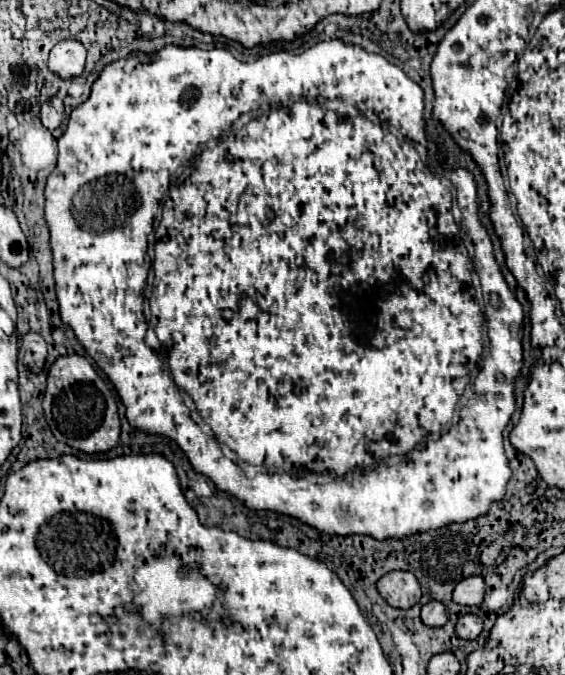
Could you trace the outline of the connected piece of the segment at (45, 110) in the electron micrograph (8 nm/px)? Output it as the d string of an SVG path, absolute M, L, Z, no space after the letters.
M49 98L41 106L41 122L45 128L55 130L63 120L63 102L59 98Z

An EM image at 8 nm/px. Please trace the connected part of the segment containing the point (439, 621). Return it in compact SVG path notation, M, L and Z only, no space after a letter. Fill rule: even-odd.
M431 600L425 606L421 606L421 620L425 626L433 626L433 628L443 626L447 622L447 610L441 602Z

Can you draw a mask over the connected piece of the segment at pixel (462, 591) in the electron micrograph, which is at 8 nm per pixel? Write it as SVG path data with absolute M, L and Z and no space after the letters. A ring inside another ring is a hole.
M481 576L463 578L453 590L453 602L461 604L461 606L481 604L483 596L485 596L485 582Z

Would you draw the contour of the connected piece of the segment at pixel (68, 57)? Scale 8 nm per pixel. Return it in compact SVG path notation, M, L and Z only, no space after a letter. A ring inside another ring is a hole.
M61 40L49 54L49 70L61 78L73 78L83 72L85 46L79 40Z

